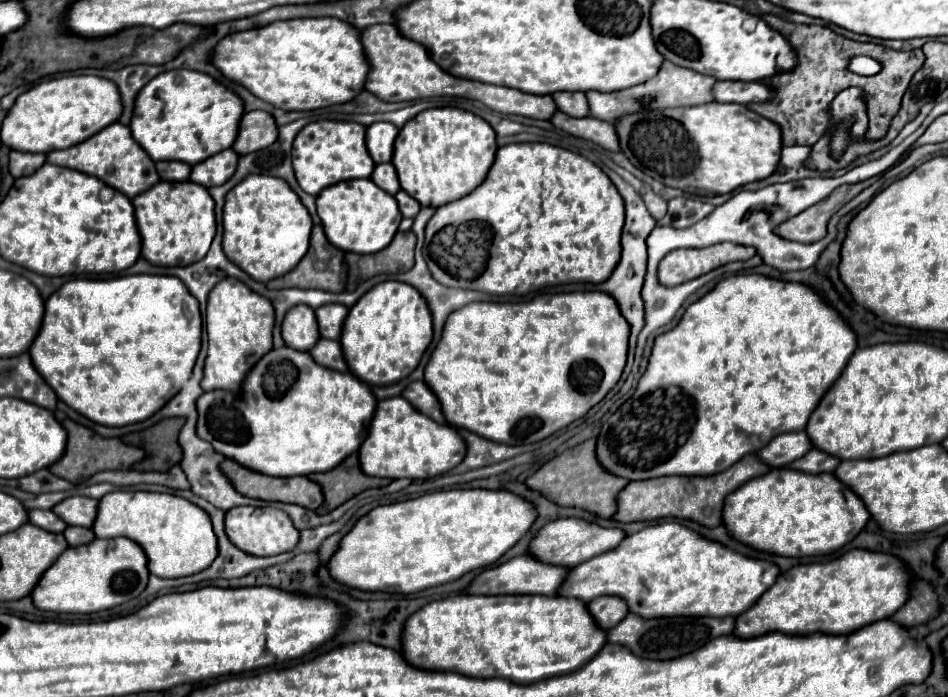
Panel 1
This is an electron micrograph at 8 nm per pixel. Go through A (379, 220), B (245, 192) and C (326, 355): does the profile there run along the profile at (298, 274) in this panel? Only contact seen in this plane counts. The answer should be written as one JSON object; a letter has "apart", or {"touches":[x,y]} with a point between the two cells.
{"A":{"touches":[335,246]},"B":{"touches":[296,264]},"C":"apart"}

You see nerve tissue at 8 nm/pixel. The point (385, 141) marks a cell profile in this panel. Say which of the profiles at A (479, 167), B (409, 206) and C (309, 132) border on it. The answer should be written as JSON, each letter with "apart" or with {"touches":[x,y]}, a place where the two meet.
{"A":{"touches":[394,145]},"B":"apart","C":{"touches":[366,146]}}

